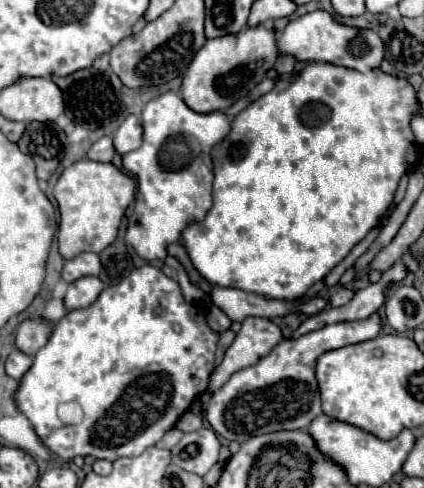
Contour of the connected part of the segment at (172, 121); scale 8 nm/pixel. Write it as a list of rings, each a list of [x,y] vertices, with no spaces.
[[[165,92],[153,100],[149,100],[141,112],[143,122],[143,144],[127,152],[123,156],[123,166],[129,174],[137,180],[137,200],[135,200],[135,212],[129,218],[129,226],[125,232],[127,244],[133,246],[133,250],[145,258],[145,260],[163,260],[167,254],[167,244],[177,242],[181,238],[181,230],[191,224],[205,218],[207,210],[211,208],[211,182],[213,182],[213,164],[211,164],[211,150],[215,144],[219,144],[231,128],[231,122],[227,114],[223,112],[193,112],[181,96],[173,92]]]

